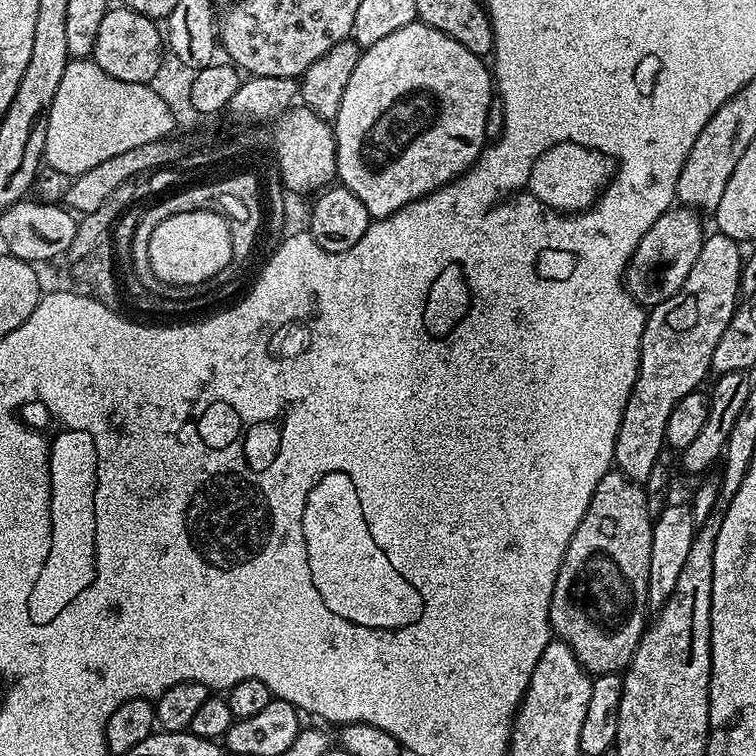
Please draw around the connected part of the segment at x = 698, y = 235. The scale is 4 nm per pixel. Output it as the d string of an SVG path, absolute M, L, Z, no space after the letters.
M673 206L642 234L642 242L634 250L634 254L628 263L628 269L624 271L624 279L628 293L645 309L651 310L666 298L678 294L678 286L686 282L694 262L698 262L698 250L702 250L706 239L701 213L683 206Z

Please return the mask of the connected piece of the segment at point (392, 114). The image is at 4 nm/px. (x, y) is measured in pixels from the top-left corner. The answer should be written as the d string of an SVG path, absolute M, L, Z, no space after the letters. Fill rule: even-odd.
M419 22L402 26L402 30L394 30L394 34L386 34L386 38L381 38L378 42L374 42L374 46L363 49L359 53L357 65L354 66L354 72L350 75L350 82L346 85L346 92L342 94L341 106L338 107L337 116L334 119L336 176L343 187L358 194L362 206L366 206L369 217L389 216L402 210L410 202L438 191L445 184L457 180L462 173L467 172L480 153L484 151L488 140L486 136L487 114L494 97L494 76L489 65L487 68L484 63L485 61L481 57L466 50L466 46L462 46L462 42L454 42L454 38L442 34L442 30L434 30L430 25Z

